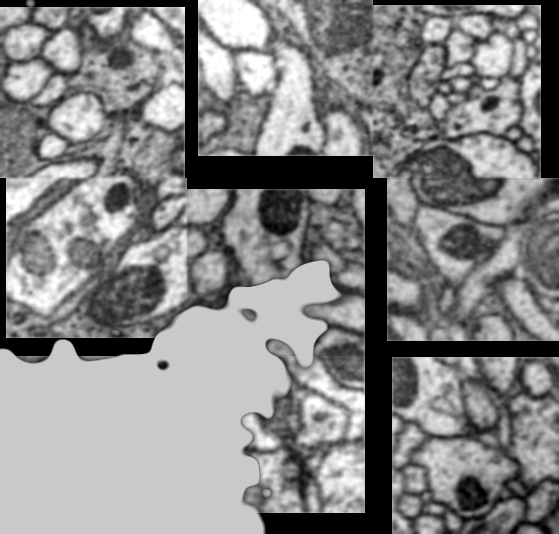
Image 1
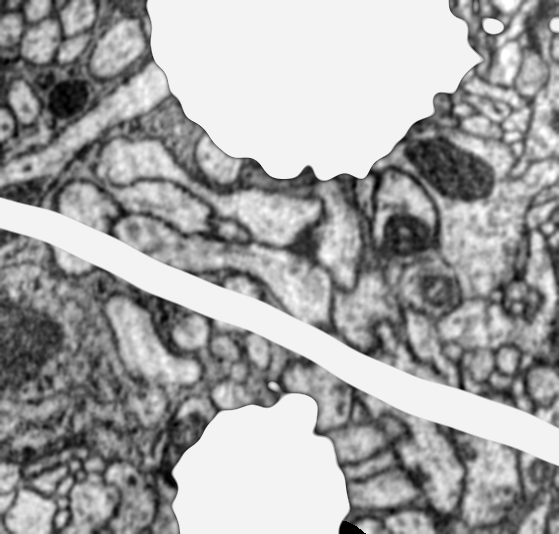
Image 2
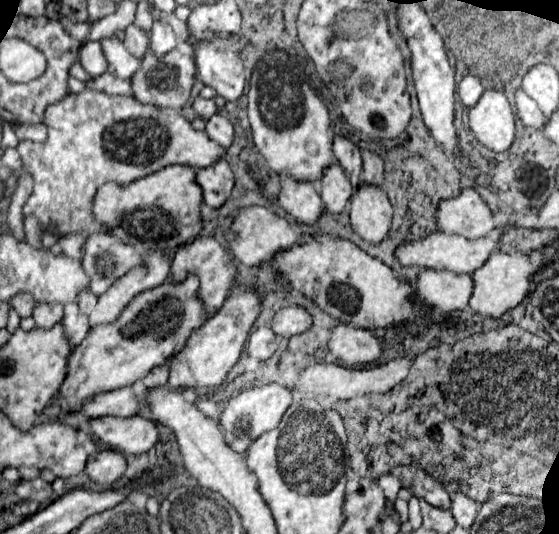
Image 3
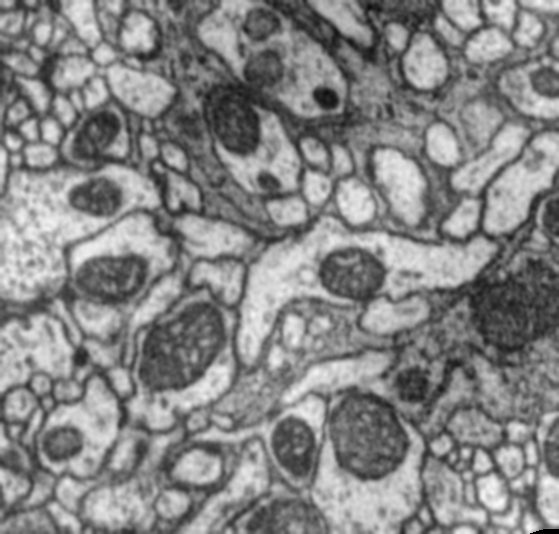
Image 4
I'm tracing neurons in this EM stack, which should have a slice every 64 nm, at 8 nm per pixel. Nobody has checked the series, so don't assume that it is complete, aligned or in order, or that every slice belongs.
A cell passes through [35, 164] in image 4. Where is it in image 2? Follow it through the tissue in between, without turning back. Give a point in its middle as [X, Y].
[477, 125]

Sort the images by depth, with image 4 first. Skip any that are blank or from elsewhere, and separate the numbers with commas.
4, 1, 3, 2

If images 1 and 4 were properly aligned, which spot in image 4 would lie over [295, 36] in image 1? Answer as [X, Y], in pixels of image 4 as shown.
[488, 267]

